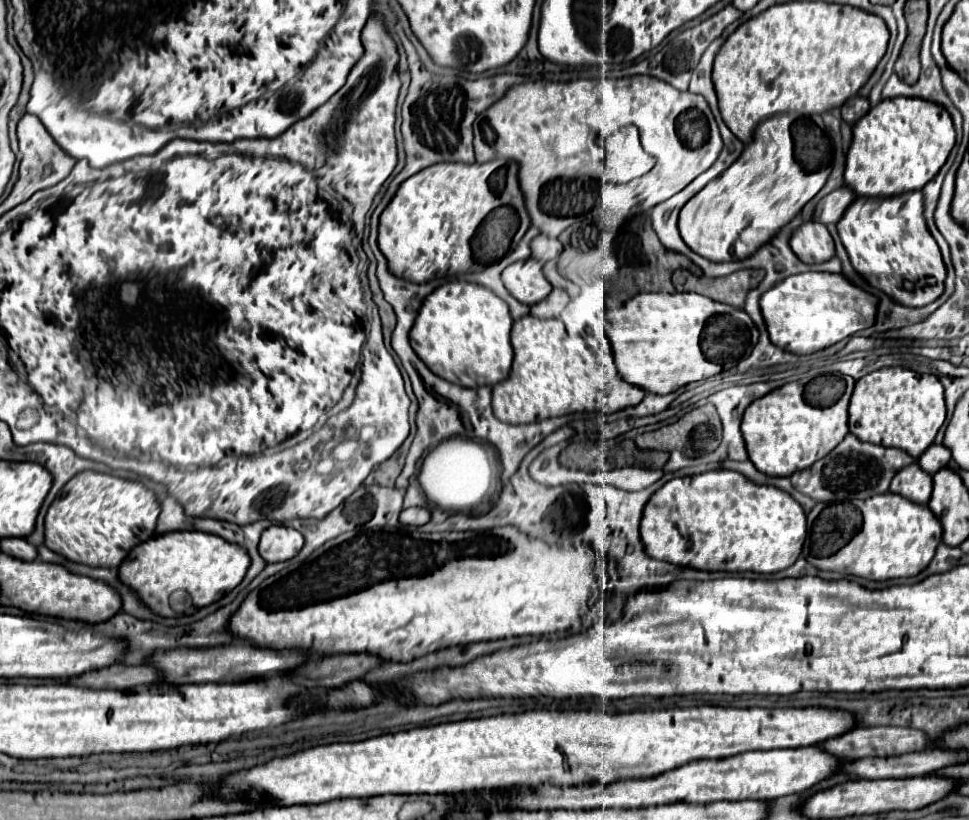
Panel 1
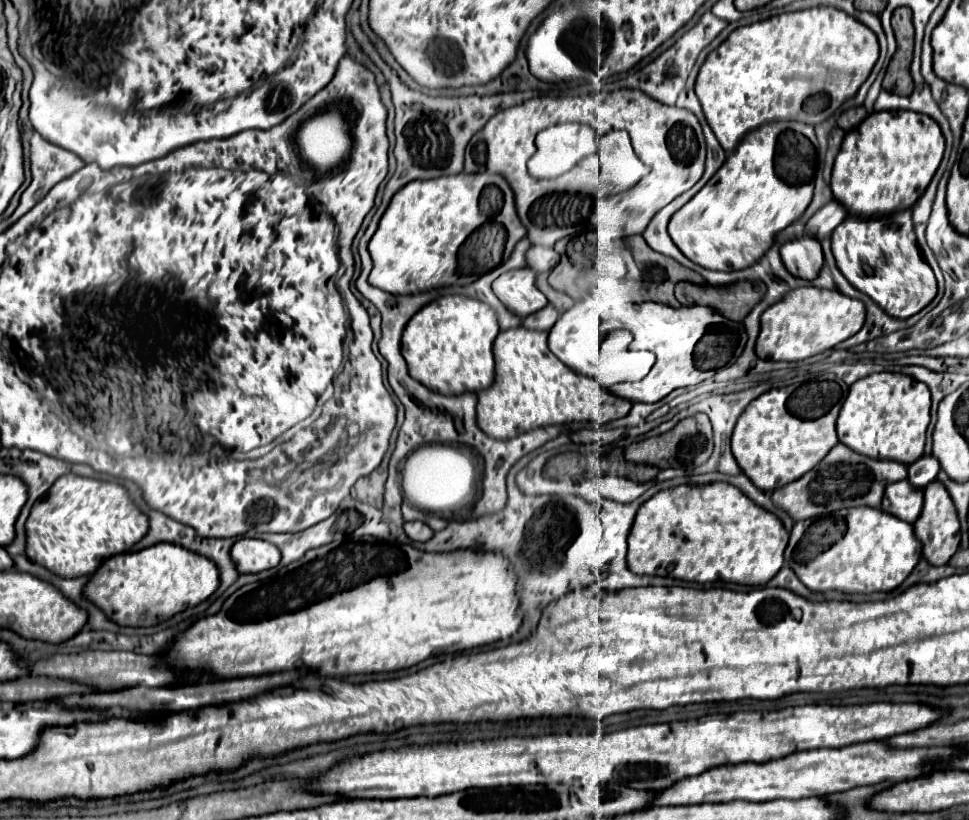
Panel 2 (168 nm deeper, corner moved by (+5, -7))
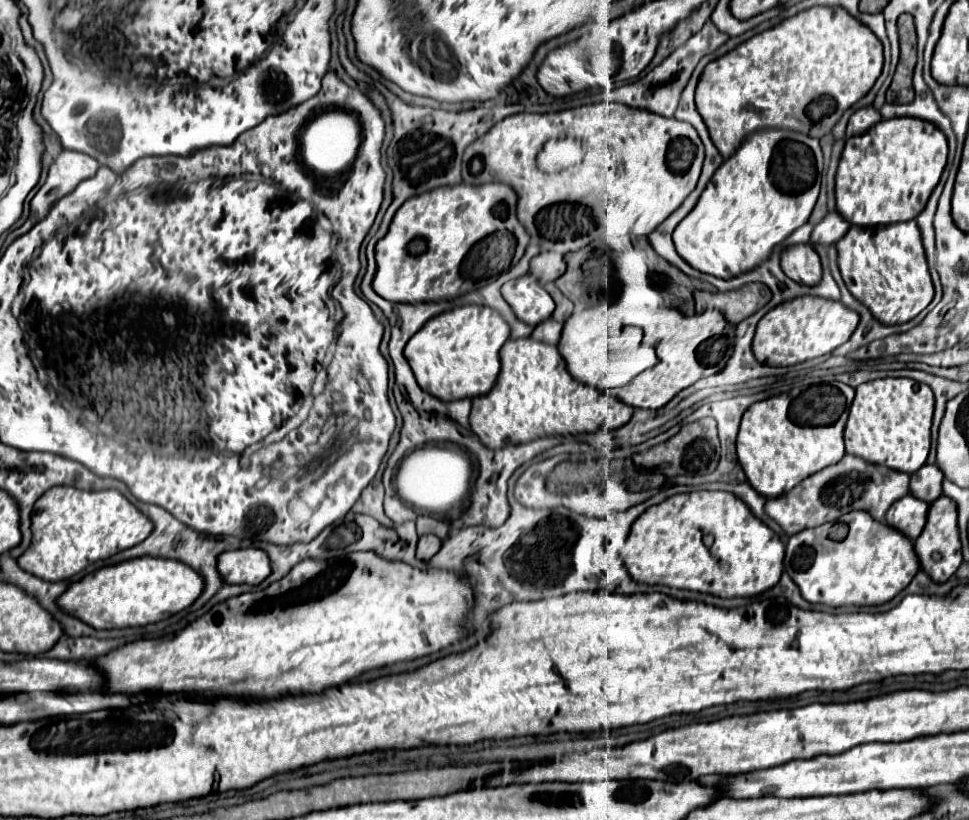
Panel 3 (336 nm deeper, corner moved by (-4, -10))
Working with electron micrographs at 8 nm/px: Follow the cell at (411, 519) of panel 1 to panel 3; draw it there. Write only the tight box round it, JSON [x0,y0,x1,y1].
[417,534,441,560]

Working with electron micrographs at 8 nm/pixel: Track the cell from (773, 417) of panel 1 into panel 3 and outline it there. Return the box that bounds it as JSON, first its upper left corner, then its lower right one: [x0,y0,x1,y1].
[737,394,845,498]

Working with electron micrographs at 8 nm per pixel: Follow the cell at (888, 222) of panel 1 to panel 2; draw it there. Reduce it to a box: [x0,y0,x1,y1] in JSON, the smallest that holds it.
[830,209,936,319]

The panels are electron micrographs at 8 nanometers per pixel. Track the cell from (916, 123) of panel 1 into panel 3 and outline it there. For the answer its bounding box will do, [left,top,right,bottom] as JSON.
[837,118,947,226]

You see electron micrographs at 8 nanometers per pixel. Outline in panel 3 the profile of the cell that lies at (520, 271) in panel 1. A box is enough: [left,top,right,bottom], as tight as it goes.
[501,274,555,326]

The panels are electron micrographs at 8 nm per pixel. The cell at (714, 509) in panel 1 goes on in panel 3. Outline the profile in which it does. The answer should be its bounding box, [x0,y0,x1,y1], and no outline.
[621,492,785,598]

